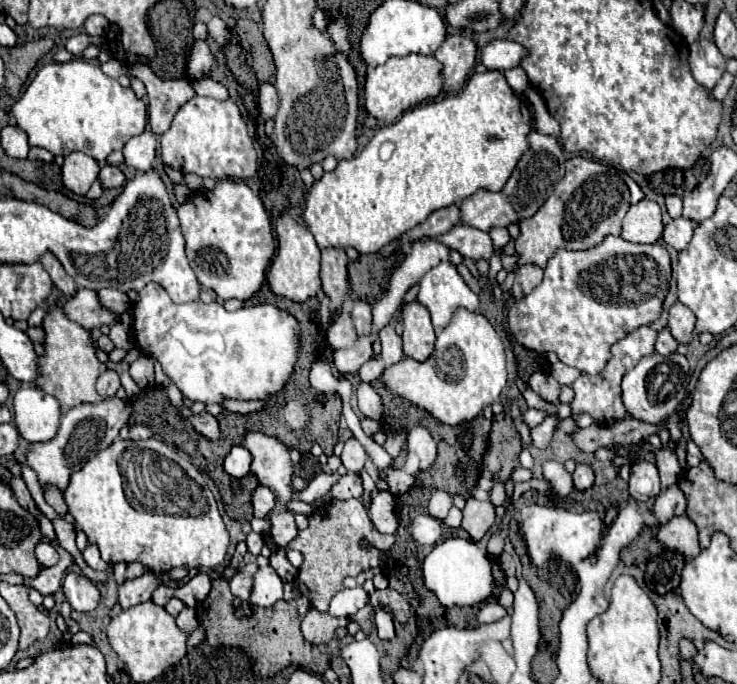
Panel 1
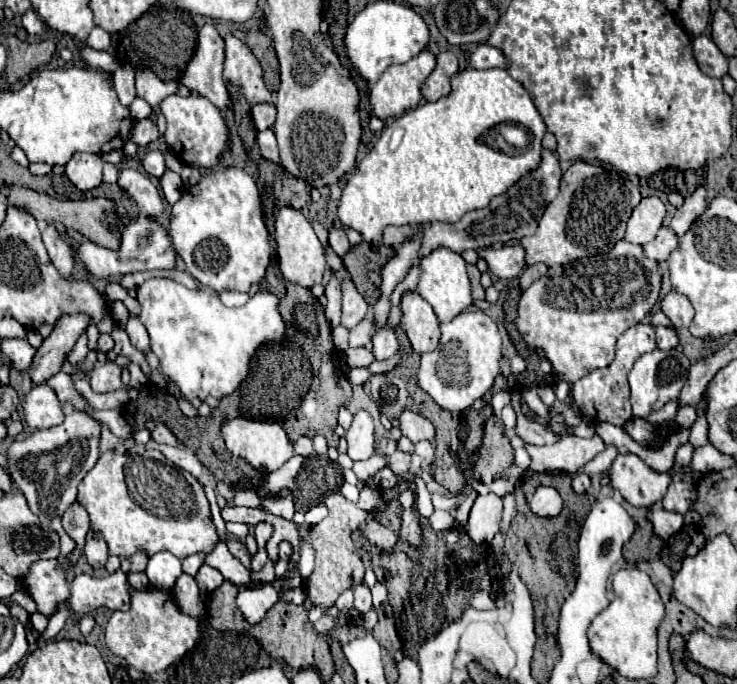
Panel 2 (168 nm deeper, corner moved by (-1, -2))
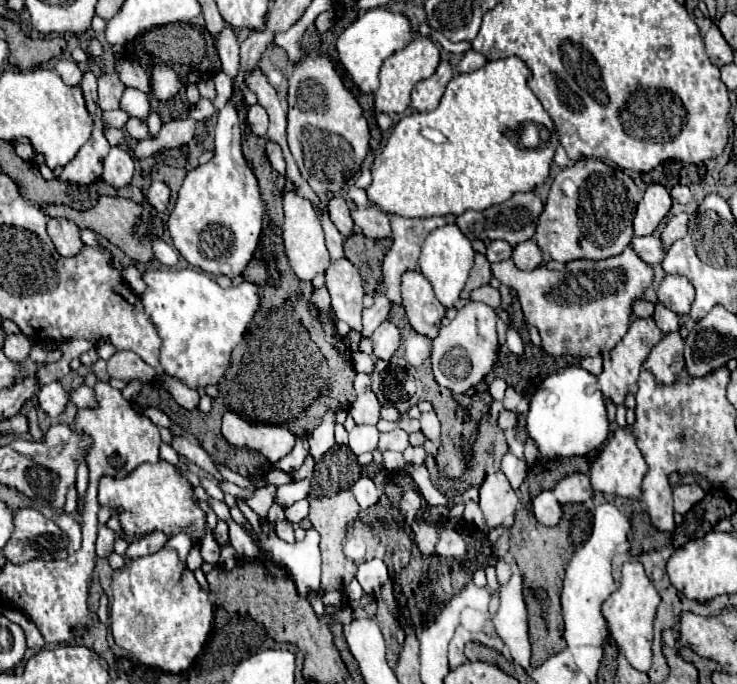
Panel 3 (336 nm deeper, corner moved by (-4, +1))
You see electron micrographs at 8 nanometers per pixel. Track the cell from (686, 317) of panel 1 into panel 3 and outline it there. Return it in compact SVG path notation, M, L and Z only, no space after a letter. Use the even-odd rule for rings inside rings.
M667 274L657 290L657 296L663 306L667 306L671 312L683 316L683 314L689 314L689 310L691 310L691 304L695 300L695 290L687 278Z

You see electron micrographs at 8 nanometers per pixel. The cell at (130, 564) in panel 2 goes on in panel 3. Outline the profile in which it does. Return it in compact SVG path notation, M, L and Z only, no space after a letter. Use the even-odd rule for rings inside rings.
M153 532L149 536L143 536L137 542L131 542L127 552L125 552L125 558L141 558L141 556L155 554L163 548L165 542L167 542L167 536L163 532Z

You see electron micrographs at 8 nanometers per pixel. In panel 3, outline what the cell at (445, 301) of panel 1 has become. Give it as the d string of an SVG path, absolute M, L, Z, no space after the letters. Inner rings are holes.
M455 224L437 228L427 236L421 256L419 256L419 268L421 268L423 276L431 282L437 300L445 308L455 306L455 302L459 300L459 294L461 294L461 290L469 278L469 270L473 266L473 256L475 256L475 252L471 248L471 242L461 234L461 230Z

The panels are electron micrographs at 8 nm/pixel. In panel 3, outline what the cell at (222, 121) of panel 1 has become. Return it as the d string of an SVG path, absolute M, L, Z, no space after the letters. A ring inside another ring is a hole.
M123 60L119 66L119 76L125 86L133 86L133 88L145 92L147 96L151 96L151 82L147 78L147 72L137 62Z

